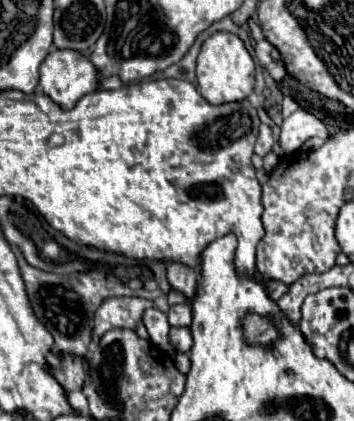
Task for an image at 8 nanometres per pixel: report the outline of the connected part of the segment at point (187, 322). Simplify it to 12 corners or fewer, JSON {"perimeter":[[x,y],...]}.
{"perimeter":[[177,304],[169,308],[169,324],[191,326],[191,306]]}

